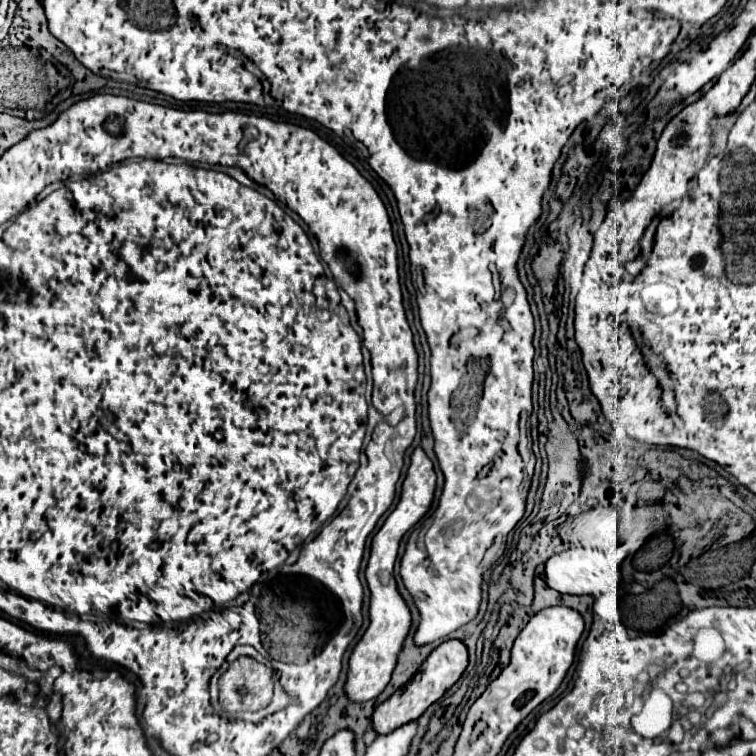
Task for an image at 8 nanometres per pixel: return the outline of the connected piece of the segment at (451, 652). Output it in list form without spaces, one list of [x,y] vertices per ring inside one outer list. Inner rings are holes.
[[[446,640],[442,642],[418,668],[414,678],[408,682],[406,692],[396,692],[388,700],[380,702],[372,712],[372,728],[376,734],[390,734],[392,730],[416,720],[430,704],[434,704],[442,694],[462,676],[464,668],[468,666],[468,652],[460,640]]]

